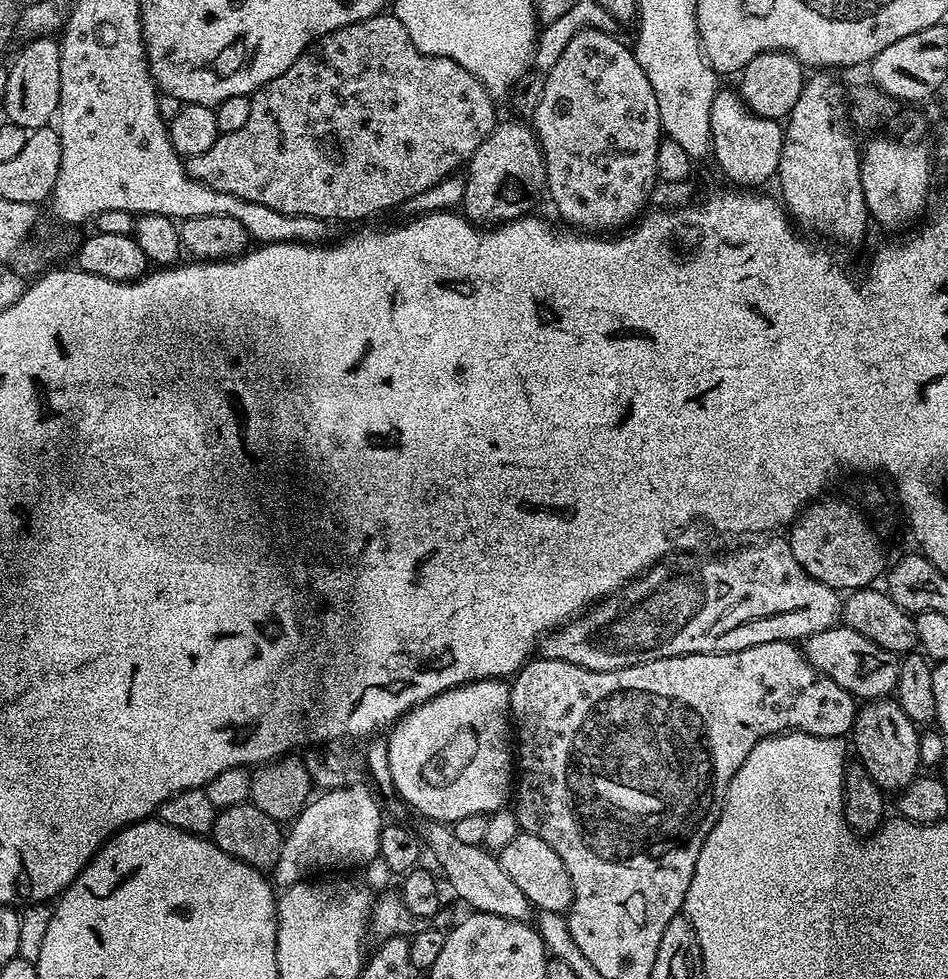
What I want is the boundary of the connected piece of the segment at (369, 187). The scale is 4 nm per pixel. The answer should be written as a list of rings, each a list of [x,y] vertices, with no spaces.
[[[381,14],[371,16],[365,20],[359,20],[353,24],[342,26],[338,30],[328,32],[321,36],[315,44],[311,44],[302,55],[278,78],[274,78],[268,84],[263,84],[251,95],[250,118],[242,130],[222,132],[216,137],[214,146],[206,150],[206,154],[189,156],[186,160],[188,173],[195,180],[201,180],[206,186],[210,186],[219,192],[234,194],[246,202],[262,202],[262,206],[270,206],[270,210],[278,210],[282,214],[294,214],[295,216],[313,216],[323,220],[364,220],[375,212],[384,212],[387,208],[399,205],[409,200],[414,194],[422,194],[430,190],[443,176],[451,176],[457,170],[467,165],[469,158],[482,146],[485,138],[491,134],[498,123],[494,97],[491,96],[470,74],[470,70],[462,70],[458,62],[454,62],[445,56],[427,56],[422,54],[410,42],[410,34],[406,34],[406,26],[398,22],[394,14]]]

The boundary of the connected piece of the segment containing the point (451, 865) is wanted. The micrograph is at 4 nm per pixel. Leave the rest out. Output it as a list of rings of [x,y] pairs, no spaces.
[[[424,820],[422,828],[418,830],[421,841],[428,849],[429,855],[434,856],[437,864],[442,868],[440,869],[441,875],[445,883],[449,884],[451,890],[464,902],[470,905],[473,911],[484,912],[490,914],[498,914],[499,917],[510,918],[511,920],[525,921],[532,912],[532,907],[525,894],[518,888],[510,876],[506,874],[501,868],[499,859],[493,854],[486,851],[481,845],[476,846],[472,844],[465,844],[459,841],[454,834],[453,827],[443,824],[437,820]]]

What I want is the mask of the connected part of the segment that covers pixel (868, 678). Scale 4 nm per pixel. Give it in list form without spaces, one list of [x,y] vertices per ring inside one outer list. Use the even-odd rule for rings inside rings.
[[[837,626],[815,632],[803,641],[802,651],[814,670],[838,682],[838,686],[855,696],[857,701],[883,700],[895,693],[900,669],[897,653],[888,652],[882,646],[870,642],[870,638],[862,638],[858,630]]]

